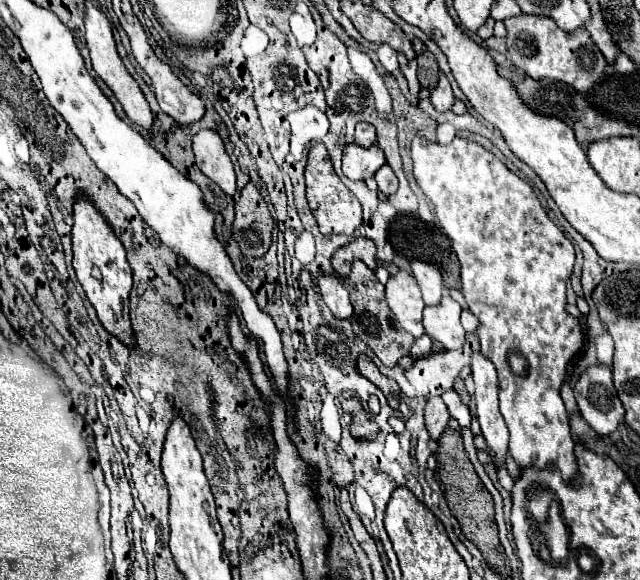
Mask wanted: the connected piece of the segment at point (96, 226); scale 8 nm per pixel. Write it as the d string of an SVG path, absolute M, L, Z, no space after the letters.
M78 198L74 206L74 226L72 226L72 266L76 270L76 276L94 306L98 320L102 326L116 336L124 346L134 348L136 338L128 316L128 296L132 290L132 270L126 260L126 250L122 242L112 234L112 228L108 222L104 222L104 216L90 204L86 198Z

